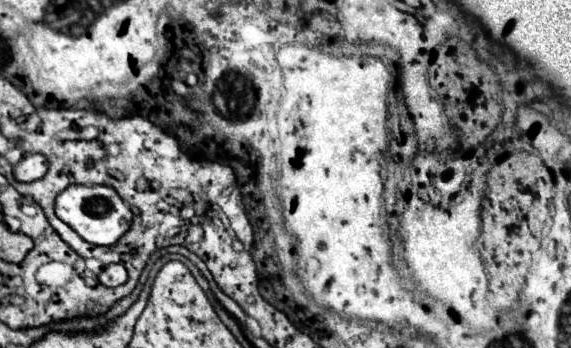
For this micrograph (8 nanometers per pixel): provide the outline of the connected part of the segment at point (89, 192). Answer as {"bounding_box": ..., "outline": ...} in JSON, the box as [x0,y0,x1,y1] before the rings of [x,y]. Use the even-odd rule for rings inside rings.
{"bounding_box":[56,186,132,246],"outline":[[[68,186],[56,196],[56,216],[66,222],[80,238],[94,246],[112,246],[130,228],[132,212],[128,204],[108,186]]]}

